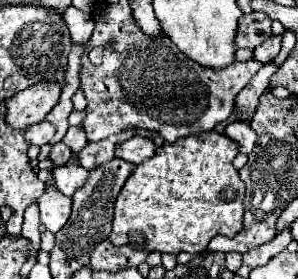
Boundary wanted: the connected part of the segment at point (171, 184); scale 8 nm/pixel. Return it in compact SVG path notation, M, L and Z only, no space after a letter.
M211 130L201 136L179 138L173 144L157 148L155 156L141 162L135 172L127 178L121 194L115 202L113 232L109 236L115 246L131 246L135 250L157 250L169 254L201 254L207 250L207 244L217 234L233 238L243 228L243 202L245 202L245 184L239 178L239 172L233 168L233 158L239 154L237 144Z

